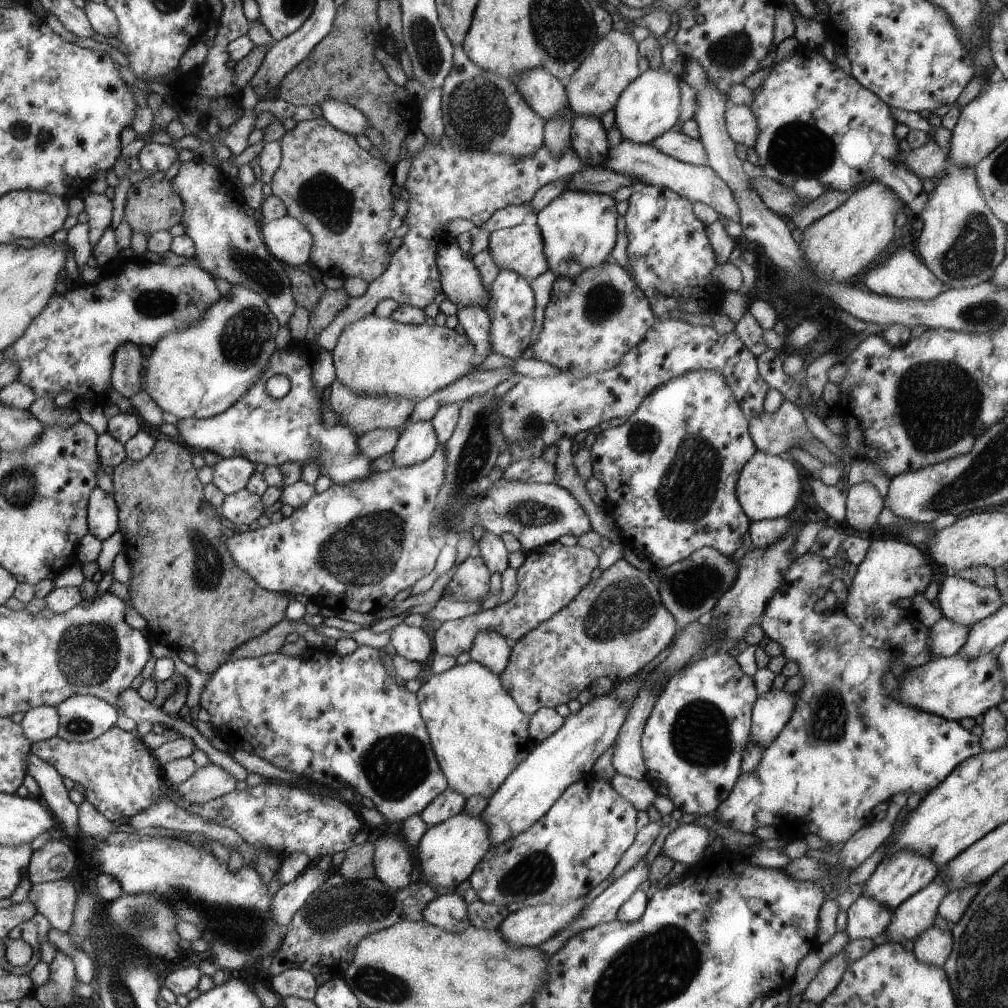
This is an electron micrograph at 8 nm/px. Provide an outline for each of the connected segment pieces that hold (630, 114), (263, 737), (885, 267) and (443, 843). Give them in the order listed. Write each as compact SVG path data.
M662 66L659 69L648 69L639 74L639 78L624 90L614 108L614 125L624 141L647 145L658 139L678 122L678 116L680 116L680 84L678 84L678 79L680 77Z
M358 645L352 654L340 656L336 652L325 651L322 648L306 648L303 655L289 657L282 653L268 653L259 657L249 659L230 659L222 663L214 672L210 681L204 686L201 694L200 705L210 715L209 722L213 725L215 733L230 743L234 749L242 749L247 753L256 755L262 760L273 764L276 768L288 771L293 776L308 778L312 782L324 784L338 791L341 788L349 787L356 790L362 797L373 800L374 807L378 809L385 820L390 822L404 822L412 814L420 814L436 798L447 790L447 777L440 768L438 757L434 754L434 746L431 744L430 734L427 731L427 723L420 713L420 698L417 694L408 692L404 686L400 686L394 678L390 678L380 662L378 649L367 645Z
M895 248L894 253L889 256L890 258L884 260L882 264L878 264L876 268L865 272L863 278L864 284L866 284L867 288L873 293L885 297L896 297L897 299L906 300L916 299L927 301L948 291L950 288L948 288L927 265L920 262L920 259L918 259L916 255L916 253L906 249Z
M467 813L454 815L443 823L426 829L415 850L421 862L421 874L418 881L424 881L431 887L458 888L458 884L469 880L475 868L482 862L483 856L493 844L488 832L488 825L480 817Z

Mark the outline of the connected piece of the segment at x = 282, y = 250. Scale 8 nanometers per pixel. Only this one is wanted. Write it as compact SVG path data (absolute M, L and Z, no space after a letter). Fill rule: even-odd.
M286 215L267 221L264 225L268 248L276 258L292 267L310 263L314 237L299 220Z

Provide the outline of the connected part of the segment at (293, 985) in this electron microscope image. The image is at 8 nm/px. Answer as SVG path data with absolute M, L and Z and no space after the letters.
M300 967L287 969L279 975L268 977L268 980L272 984L271 990L280 994L282 998L293 996L312 1001L319 988L315 975Z

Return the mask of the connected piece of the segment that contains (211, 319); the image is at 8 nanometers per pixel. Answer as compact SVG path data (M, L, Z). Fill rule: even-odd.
M232 286L231 293L226 296L221 294L220 300L204 314L198 325L172 331L148 349L150 353L145 391L163 411L176 415L178 419L210 419L227 411L259 382L276 352L274 336L281 324L272 316L267 301L246 287Z

